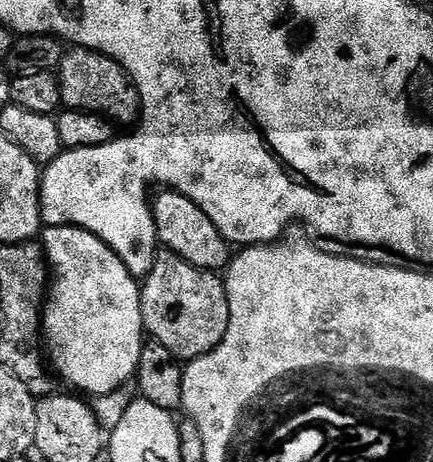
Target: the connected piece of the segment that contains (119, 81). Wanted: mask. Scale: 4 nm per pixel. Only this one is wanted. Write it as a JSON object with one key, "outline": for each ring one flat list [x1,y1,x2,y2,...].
{"outline":[[73,48,65,52,58,70,62,102,67,108,100,113,113,123,135,122,141,116,140,91,120,62,94,49]]}

